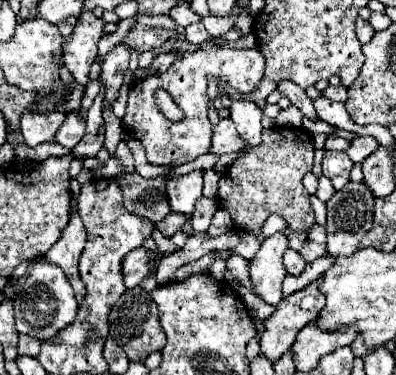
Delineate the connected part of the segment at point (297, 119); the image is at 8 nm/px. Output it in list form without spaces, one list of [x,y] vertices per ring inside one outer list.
[[[294,104],[288,106],[286,110],[282,110],[282,112],[276,116],[276,124],[278,124],[278,126],[300,128],[300,122],[302,122],[302,112],[300,112]]]

